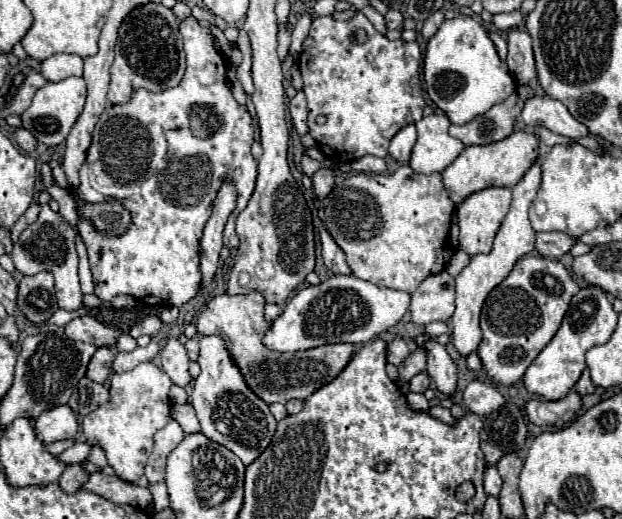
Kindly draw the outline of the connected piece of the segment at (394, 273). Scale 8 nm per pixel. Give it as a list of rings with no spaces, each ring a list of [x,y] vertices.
[[[402,164],[390,174],[352,174],[336,186],[322,204],[324,224],[336,244],[344,250],[352,274],[376,286],[414,294],[422,280],[446,270],[458,250],[456,204],[442,184],[440,172],[424,176],[416,174],[408,164]]]

